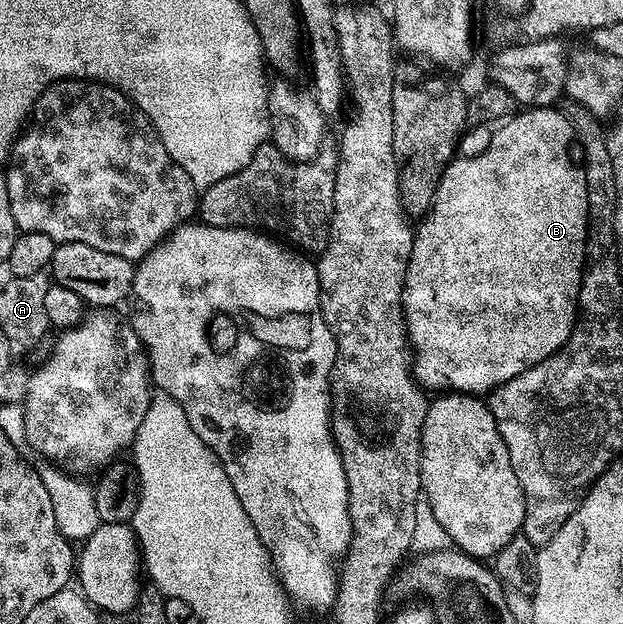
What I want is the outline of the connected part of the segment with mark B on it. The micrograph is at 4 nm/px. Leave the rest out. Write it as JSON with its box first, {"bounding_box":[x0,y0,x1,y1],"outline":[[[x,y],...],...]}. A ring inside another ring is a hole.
{"bounding_box":[404,107,588,397],"outline":[[[559,107],[530,108],[520,110],[513,120],[508,120],[488,140],[488,148],[477,156],[464,156],[453,159],[446,166],[434,194],[432,209],[419,221],[412,241],[412,253],[406,270],[404,283],[404,327],[408,329],[408,342],[412,354],[412,374],[421,388],[432,394],[458,392],[470,396],[483,397],[500,388],[510,378],[518,378],[530,366],[538,366],[550,358],[570,338],[576,325],[580,282],[586,263],[588,246],[588,195],[584,169],[572,157],[574,133],[571,119],[559,112]]]}

